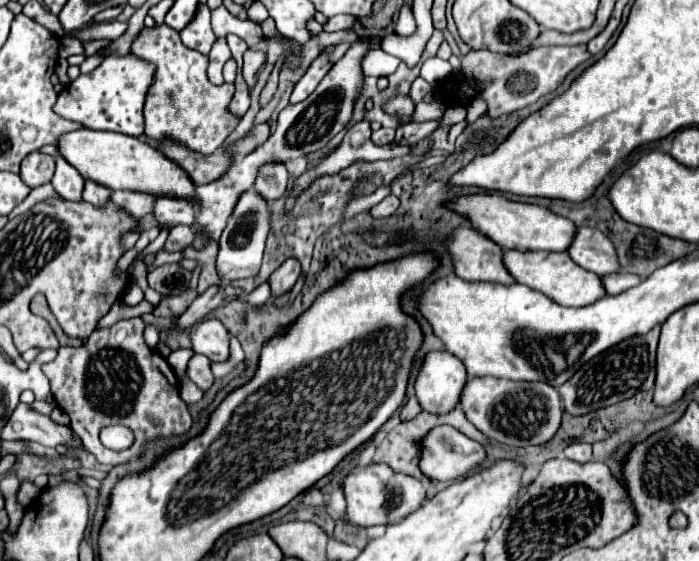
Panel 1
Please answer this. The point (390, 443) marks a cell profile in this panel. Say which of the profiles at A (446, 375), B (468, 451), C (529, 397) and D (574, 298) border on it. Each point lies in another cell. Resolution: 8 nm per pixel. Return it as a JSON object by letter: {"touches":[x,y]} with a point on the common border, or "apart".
{"A":{"touches":[439,414]},"B":{"touches":[431,430]},"C":{"touches":[472,424]},"D":"apart"}

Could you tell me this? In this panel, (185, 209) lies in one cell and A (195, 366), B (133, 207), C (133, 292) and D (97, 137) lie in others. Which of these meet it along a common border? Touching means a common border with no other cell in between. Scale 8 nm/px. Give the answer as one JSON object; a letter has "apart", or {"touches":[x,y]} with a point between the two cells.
{"A":"apart","B":{"touches":[152,205]},"C":"apart","D":{"touches":[178,198]}}

